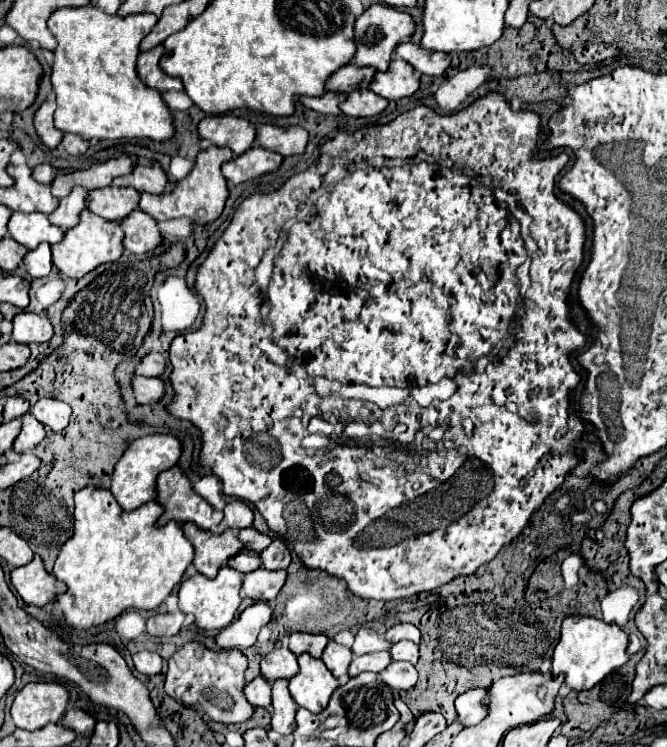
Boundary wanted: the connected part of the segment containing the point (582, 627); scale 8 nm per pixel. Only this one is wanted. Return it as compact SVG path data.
M567 616L553 654L553 674L565 674L565 684L577 692L589 690L629 660L627 644L627 632L617 624L605 624L593 616Z

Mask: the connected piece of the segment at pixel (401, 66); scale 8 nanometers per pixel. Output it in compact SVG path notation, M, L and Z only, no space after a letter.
M395 58L385 74L375 74L369 88L387 100L401 100L419 90L419 78L415 76L415 68L411 64Z

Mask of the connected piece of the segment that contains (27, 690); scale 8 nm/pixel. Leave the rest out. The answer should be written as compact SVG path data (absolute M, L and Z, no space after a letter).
M31 682L17 692L11 718L17 728L39 730L47 724L57 724L69 702L69 692L57 682Z

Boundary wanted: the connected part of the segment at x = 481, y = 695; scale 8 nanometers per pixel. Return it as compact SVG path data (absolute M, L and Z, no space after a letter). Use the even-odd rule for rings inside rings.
M473 688L473 690L467 690L463 692L457 702L455 702L455 708L457 708L457 714L459 714L459 720L465 724L465 726L473 726L473 724L479 724L485 716L487 716L487 704L489 704L489 688Z

